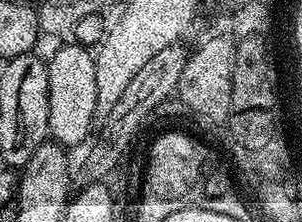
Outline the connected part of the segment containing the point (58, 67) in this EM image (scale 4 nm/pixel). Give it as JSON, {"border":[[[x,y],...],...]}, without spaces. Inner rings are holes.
{"border":[[[77,44],[62,46],[48,58],[49,137],[63,148],[78,146],[90,134],[97,110],[95,55]]]}

